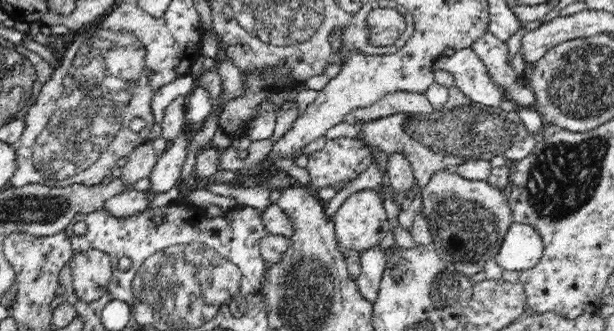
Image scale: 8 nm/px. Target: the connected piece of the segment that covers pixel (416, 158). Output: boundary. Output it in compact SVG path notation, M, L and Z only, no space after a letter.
M456 84L448 88L448 101L445 108L428 115L399 113L388 117L357 123L355 126L369 146L376 146L389 155L395 151L405 153L411 163L419 192L413 196L407 207L398 214L401 228L410 230L415 216L421 212L421 192L432 179L433 173L463 164L468 160L490 160L512 144L519 142L527 133L519 118L517 109L506 112L500 107L478 106L471 102Z

